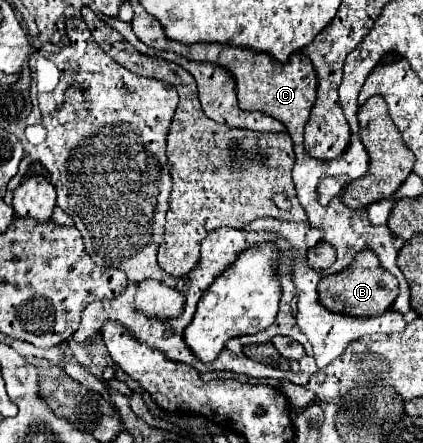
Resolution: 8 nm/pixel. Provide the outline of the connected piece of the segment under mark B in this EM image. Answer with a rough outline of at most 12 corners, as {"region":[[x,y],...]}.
{"region":[[365,249],[323,277],[319,303],[349,317],[383,315],[397,279]]}

